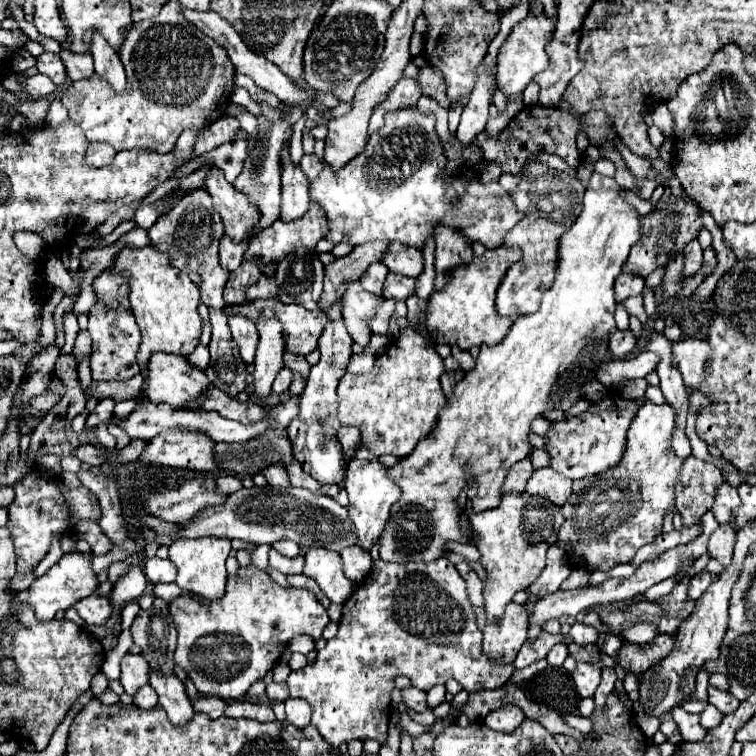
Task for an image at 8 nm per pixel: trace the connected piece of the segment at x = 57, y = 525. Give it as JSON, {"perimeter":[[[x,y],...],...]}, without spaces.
{"perimeter":[[[29,472],[19,482],[13,484],[13,490],[15,490],[15,500],[7,506],[9,514],[7,530],[15,546],[19,572],[31,572],[45,558],[54,533],[66,533],[73,529],[79,520],[101,518],[99,502],[85,486],[77,490],[67,490],[63,486],[57,486],[55,482],[39,478],[39,472]]]}

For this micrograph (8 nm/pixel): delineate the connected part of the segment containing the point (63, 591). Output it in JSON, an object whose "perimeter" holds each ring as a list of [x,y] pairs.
{"perimeter":[[[71,552],[71,554],[63,554],[63,558],[51,566],[41,578],[37,578],[29,590],[23,592],[21,600],[25,600],[27,604],[33,606],[37,618],[41,620],[51,620],[59,610],[67,610],[71,608],[79,598],[91,596],[95,594],[99,580],[91,568],[91,560],[93,554],[91,552]]]}

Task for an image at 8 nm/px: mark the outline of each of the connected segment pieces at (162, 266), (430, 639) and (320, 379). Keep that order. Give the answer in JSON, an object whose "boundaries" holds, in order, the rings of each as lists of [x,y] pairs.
{"boundaries":[[[[155,246],[145,248],[123,248],[115,258],[115,272],[131,274],[131,308],[135,320],[141,328],[141,346],[137,352],[137,364],[141,374],[147,374],[147,362],[155,352],[189,356],[201,342],[201,326],[203,320],[197,312],[199,304],[199,288],[191,282],[189,276],[183,276],[177,268],[173,268],[167,260],[167,254],[161,254]]],[[[447,558],[439,562],[383,562],[377,560],[371,570],[371,584],[359,588],[347,604],[343,604],[343,616],[339,620],[339,632],[327,640],[327,646],[319,650],[313,664],[293,670],[287,678],[291,698],[303,698],[313,706],[311,722],[319,734],[331,744],[339,746],[351,740],[377,740],[385,742],[389,728],[391,690],[395,688],[395,676],[407,676],[415,688],[431,690],[437,684],[445,684],[449,678],[457,680],[463,690],[495,690],[503,686],[515,672],[513,664],[495,666],[481,652],[481,630],[477,628],[475,612],[467,598],[465,582],[455,566]]],[[[339,302],[327,310],[327,316],[333,320],[323,336],[319,338],[319,352],[321,360],[311,368],[307,386],[301,394],[301,404],[299,404],[299,414],[297,418],[291,420],[287,428],[287,436],[293,448],[293,456],[301,462],[303,470],[311,474],[319,484],[341,484],[345,480],[345,456],[341,452],[341,446],[337,442],[337,430],[339,430],[339,420],[337,420],[337,386],[339,380],[343,378],[347,370],[347,362],[351,358],[351,336],[347,328],[343,326]]]]}

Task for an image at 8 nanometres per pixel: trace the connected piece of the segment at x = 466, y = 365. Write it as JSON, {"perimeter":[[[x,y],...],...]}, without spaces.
{"perimeter":[[[457,346],[451,352],[453,352],[453,358],[459,362],[459,366],[461,366],[463,372],[467,372],[467,370],[471,370],[471,366],[475,366],[475,360],[473,360],[473,356],[469,352],[459,350]]]}

